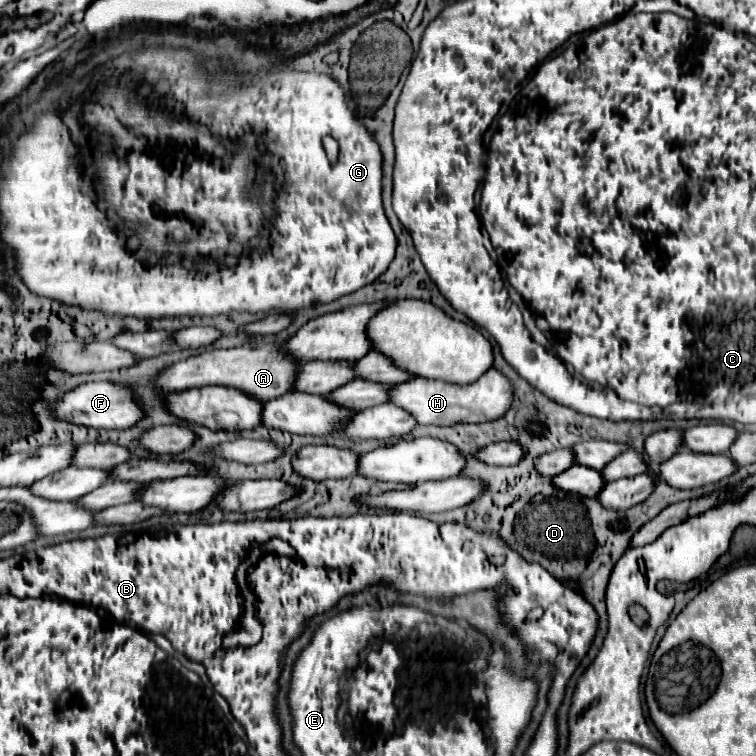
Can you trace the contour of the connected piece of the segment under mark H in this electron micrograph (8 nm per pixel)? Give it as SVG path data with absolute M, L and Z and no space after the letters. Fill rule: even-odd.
M488 369L470 385L450 385L438 379L410 379L388 389L388 403L408 411L420 425L452 425L452 423L482 423L504 415L512 403L512 385L496 371Z

